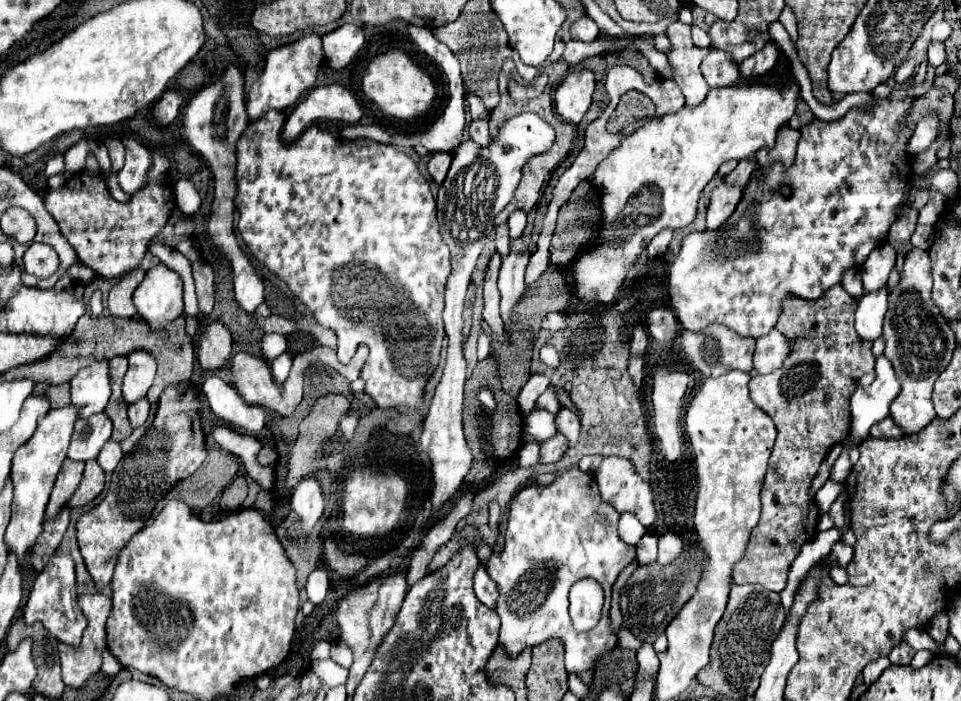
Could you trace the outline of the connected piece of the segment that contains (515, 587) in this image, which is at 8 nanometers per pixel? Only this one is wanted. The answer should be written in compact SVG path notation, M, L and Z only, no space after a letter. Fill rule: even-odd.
M571 468L561 472L551 484L529 484L525 486L509 506L507 532L505 532L505 548L501 552L493 552L487 562L487 574L499 586L497 614L501 618L499 630L499 646L505 648L507 656L519 656L525 648L533 648L543 644L549 638L559 638L565 644L565 668L571 674L583 674L607 656L617 646L617 636L609 628L609 602L611 588L619 576L619 572L635 560L635 548L627 546L617 534L619 512L605 500L601 500L595 474L583 472L579 468ZM597 514L607 514L609 524L601 524ZM593 578L601 584L605 592L605 612L601 614L599 624L589 632L577 632L569 620L569 590L577 580Z

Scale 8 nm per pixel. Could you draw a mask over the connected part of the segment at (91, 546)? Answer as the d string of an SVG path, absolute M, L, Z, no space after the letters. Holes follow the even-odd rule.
M193 382L171 384L163 390L153 424L147 428L141 444L121 458L111 478L105 500L77 520L77 542L85 558L87 570L97 588L111 582L121 548L149 520L155 504L181 480L189 478L207 458L205 434L199 418L199 390ZM145 442L145 444L143 444ZM163 444L163 446L159 446Z

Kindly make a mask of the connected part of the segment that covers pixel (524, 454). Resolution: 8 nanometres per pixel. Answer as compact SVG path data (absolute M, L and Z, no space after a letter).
M529 442L519 450L519 466L521 468L531 468L535 464L539 464L539 444Z

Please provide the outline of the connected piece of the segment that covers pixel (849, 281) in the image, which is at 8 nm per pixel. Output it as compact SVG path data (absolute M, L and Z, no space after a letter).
M855 268L847 270L841 284L845 286L845 290L849 294L853 294L853 298L861 298L863 296L863 284L861 284L861 272L859 270L855 270Z

